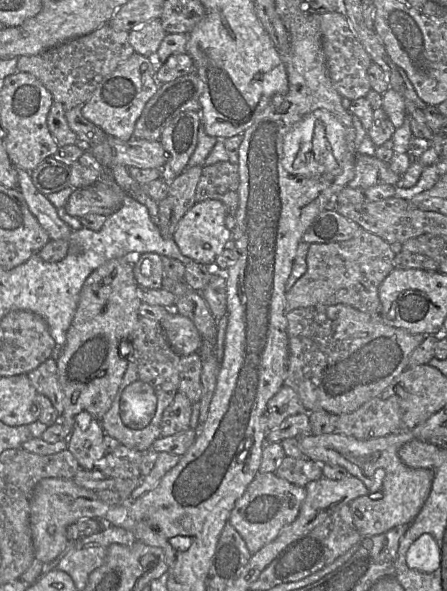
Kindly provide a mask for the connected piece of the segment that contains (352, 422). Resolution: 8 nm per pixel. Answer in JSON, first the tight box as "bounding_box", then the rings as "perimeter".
{"bounding_box":[335,397,403,440],"perimeter":[[[374,397],[348,414],[335,416],[335,432],[359,440],[387,436],[403,429],[396,401]]]}

